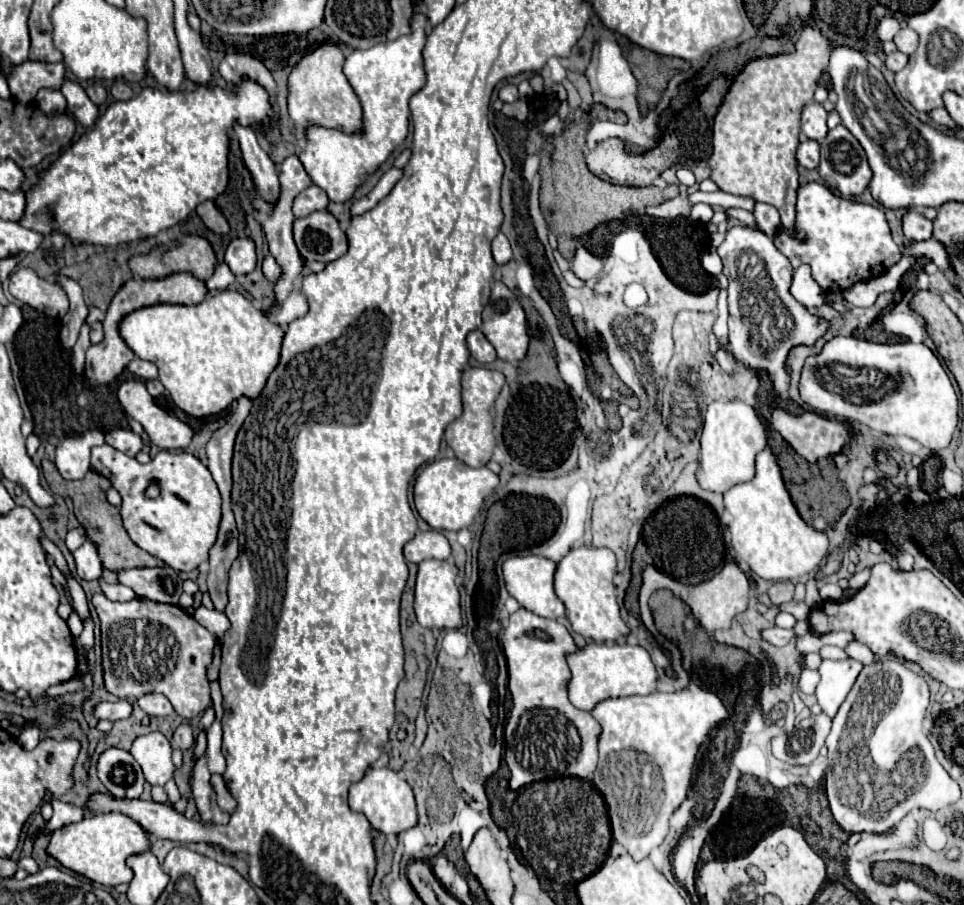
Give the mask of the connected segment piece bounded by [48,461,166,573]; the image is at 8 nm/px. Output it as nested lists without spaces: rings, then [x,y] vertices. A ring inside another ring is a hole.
[[[48,461],[48,485],[50,485],[50,489],[54,493],[72,493],[76,517],[78,517],[80,525],[86,527],[88,537],[92,537],[92,541],[96,541],[100,545],[100,559],[102,559],[102,565],[106,569],[110,569],[112,573],[118,573],[118,571],[134,569],[134,567],[166,567],[160,559],[156,559],[150,553],[142,551],[128,537],[128,533],[126,533],[126,529],[122,525],[122,519],[120,519],[120,511],[106,501],[106,491],[112,487],[112,483],[106,477],[98,475],[96,471],[90,471],[82,481],[78,481],[78,483],[72,481],[70,483],[70,481],[64,481],[60,477],[56,465]],[[114,515],[116,515],[116,521],[114,521]]]

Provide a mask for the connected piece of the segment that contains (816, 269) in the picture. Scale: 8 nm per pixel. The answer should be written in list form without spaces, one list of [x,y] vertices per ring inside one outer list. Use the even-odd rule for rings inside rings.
[[[808,183],[798,189],[796,225],[806,237],[804,241],[788,239],[788,235],[780,233],[774,237],[774,245],[790,259],[794,269],[808,263],[812,267],[812,277],[824,291],[844,291],[858,281],[872,279],[888,271],[902,257],[902,246],[894,243],[880,209],[836,197],[826,185]]]

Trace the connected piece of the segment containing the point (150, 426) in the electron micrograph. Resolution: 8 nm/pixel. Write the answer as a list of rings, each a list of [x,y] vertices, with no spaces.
[[[124,381],[118,387],[118,399],[132,419],[142,423],[150,441],[160,449],[186,449],[192,441],[192,429],[178,417],[162,411],[142,381]]]

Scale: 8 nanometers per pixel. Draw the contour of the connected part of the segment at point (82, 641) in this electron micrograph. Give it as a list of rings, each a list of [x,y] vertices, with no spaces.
[[[88,617],[88,619],[84,619],[84,631],[82,631],[82,635],[76,637],[76,647],[78,649],[84,647],[88,651],[92,645],[94,645],[94,621],[92,621],[92,617]]]

